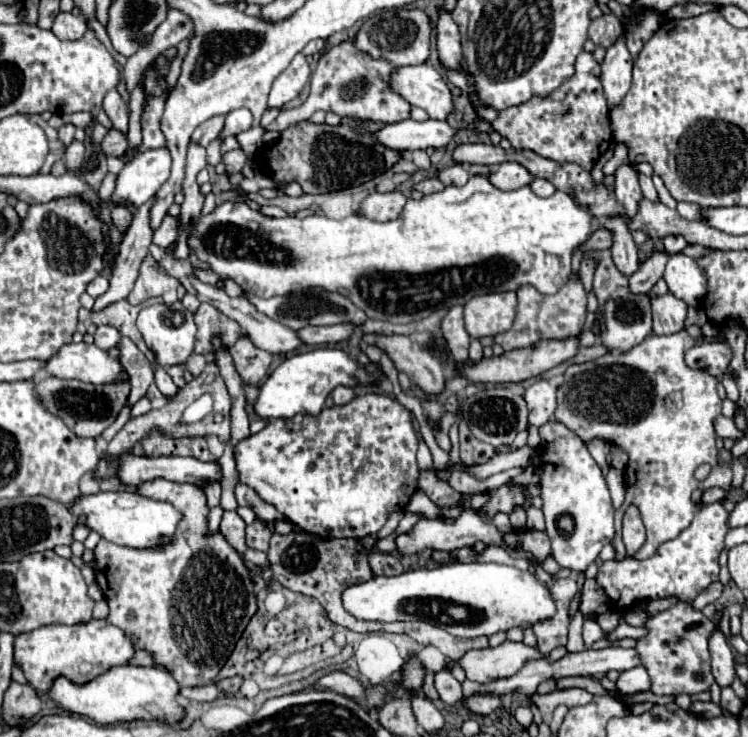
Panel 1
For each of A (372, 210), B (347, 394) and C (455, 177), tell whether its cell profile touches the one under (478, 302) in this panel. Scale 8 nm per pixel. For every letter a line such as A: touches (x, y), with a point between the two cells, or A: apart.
A: apart
B: apart
C: apart

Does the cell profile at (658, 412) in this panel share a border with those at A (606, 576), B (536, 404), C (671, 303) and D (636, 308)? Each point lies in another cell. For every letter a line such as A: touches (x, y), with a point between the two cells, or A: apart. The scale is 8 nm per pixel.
A: touches (666, 540)
B: touches (556, 401)
C: touches (667, 335)
D: touches (631, 347)

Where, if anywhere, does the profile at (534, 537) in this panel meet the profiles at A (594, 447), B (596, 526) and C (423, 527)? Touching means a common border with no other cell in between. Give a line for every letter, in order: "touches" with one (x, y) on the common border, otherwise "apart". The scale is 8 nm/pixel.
A: apart
B: touches (549, 542)
C: touches (506, 543)

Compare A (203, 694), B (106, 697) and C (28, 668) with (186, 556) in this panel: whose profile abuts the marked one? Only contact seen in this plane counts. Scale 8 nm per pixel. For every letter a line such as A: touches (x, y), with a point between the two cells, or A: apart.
A: touches (196, 685)
B: touches (169, 672)
C: touches (123, 632)

